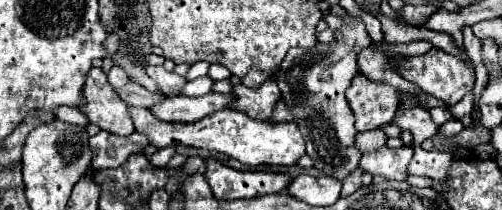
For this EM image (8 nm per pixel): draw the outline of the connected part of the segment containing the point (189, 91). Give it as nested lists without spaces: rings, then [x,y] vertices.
[[[199,77],[199,79],[193,79],[189,83],[185,83],[187,87],[183,89],[185,93],[183,95],[189,95],[189,97],[199,97],[199,95],[205,95],[209,91],[213,91],[213,79],[211,77]]]

